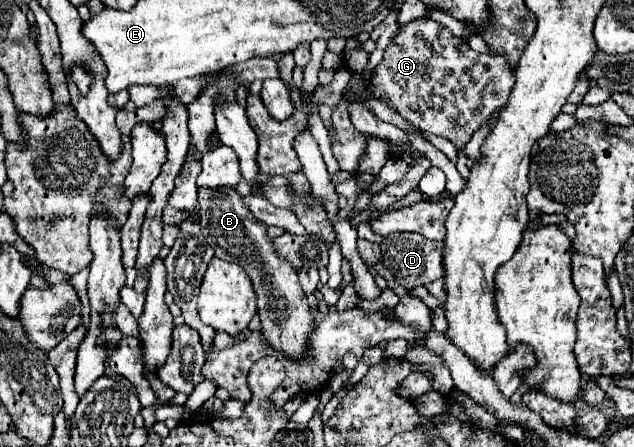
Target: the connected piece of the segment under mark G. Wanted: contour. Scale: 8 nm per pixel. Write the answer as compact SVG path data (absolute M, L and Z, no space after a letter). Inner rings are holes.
M416 19L410 21L404 29L398 29L394 45L386 49L384 59L374 69L374 79L370 81L374 97L380 97L418 129L444 137L452 141L456 147L466 145L472 133L488 121L490 113L506 105L512 87L514 73L510 73L510 67L506 65L504 57L476 53L464 39L452 35L452 31L448 31L432 19Z

